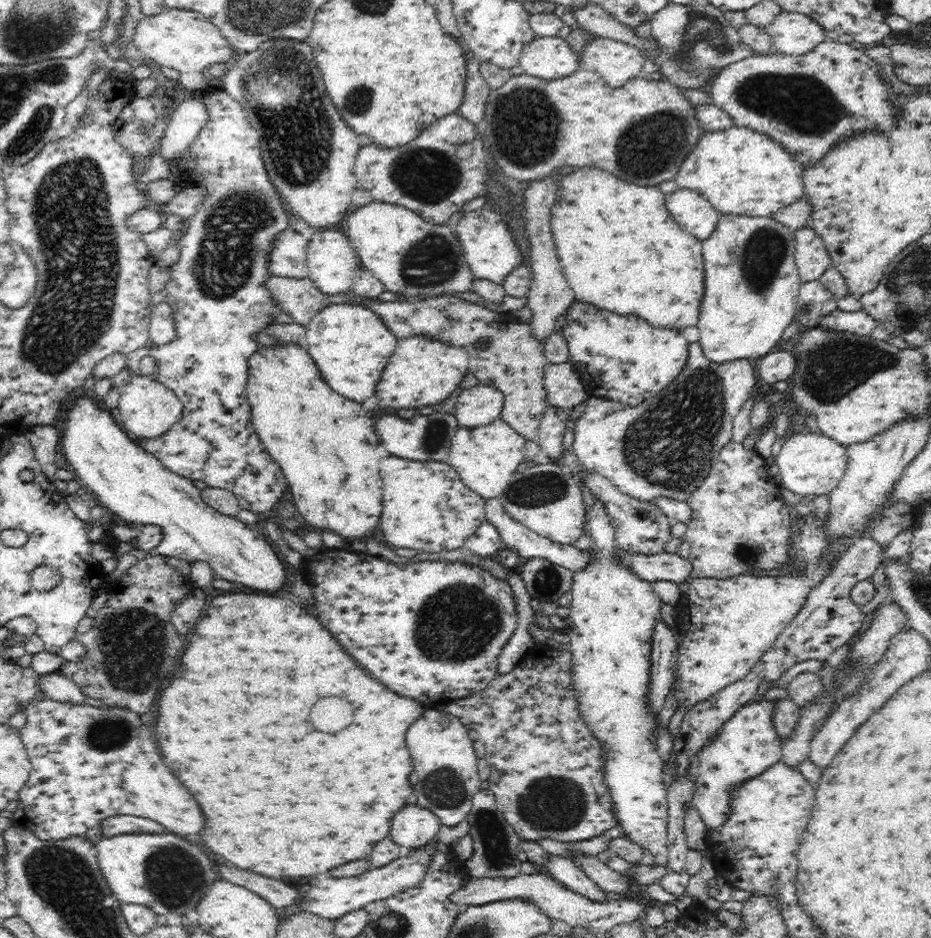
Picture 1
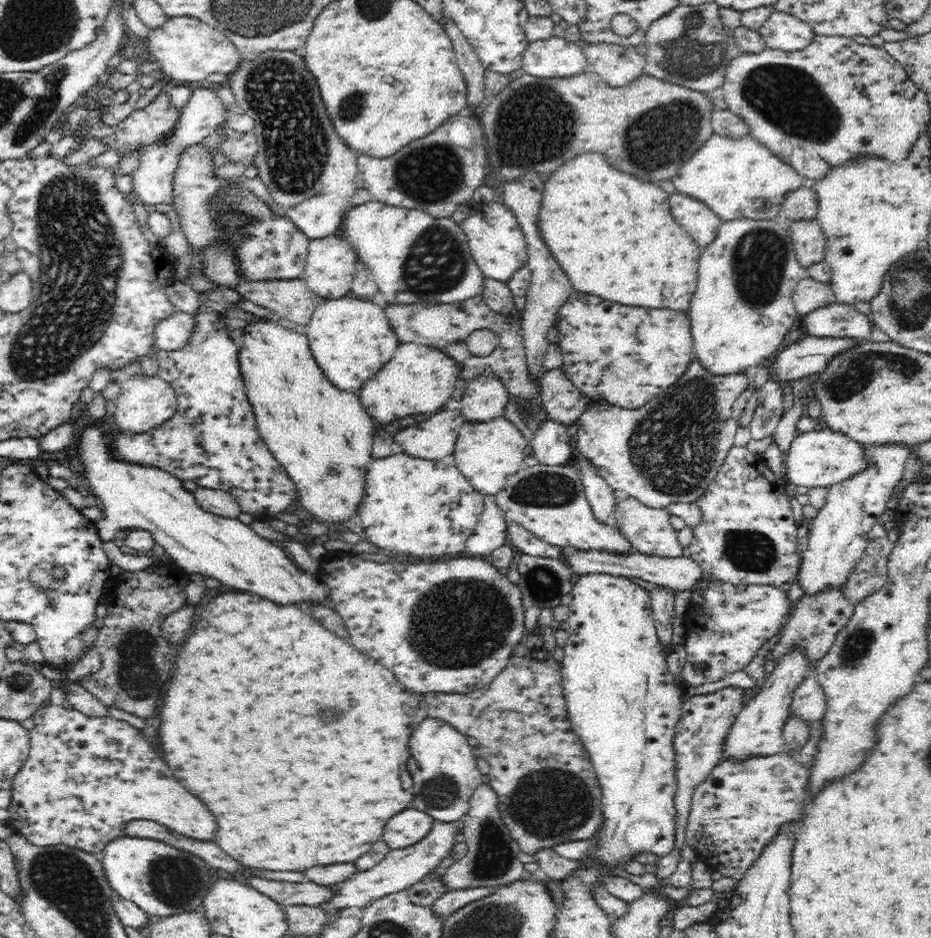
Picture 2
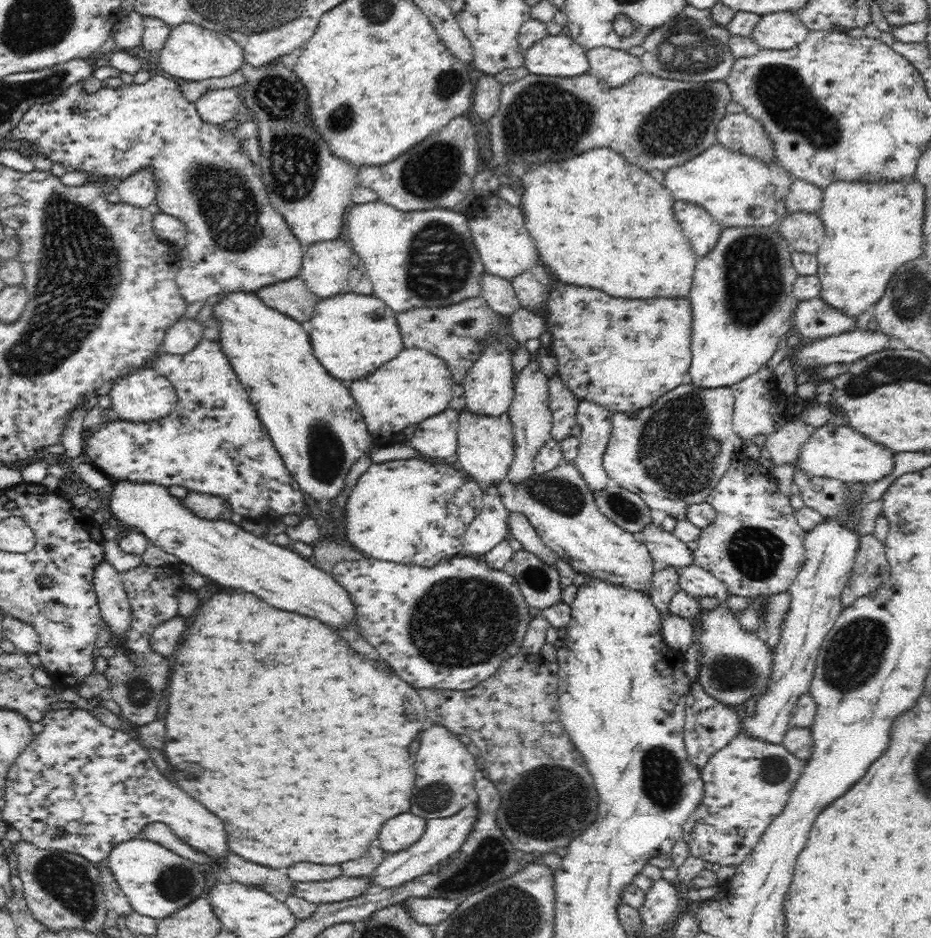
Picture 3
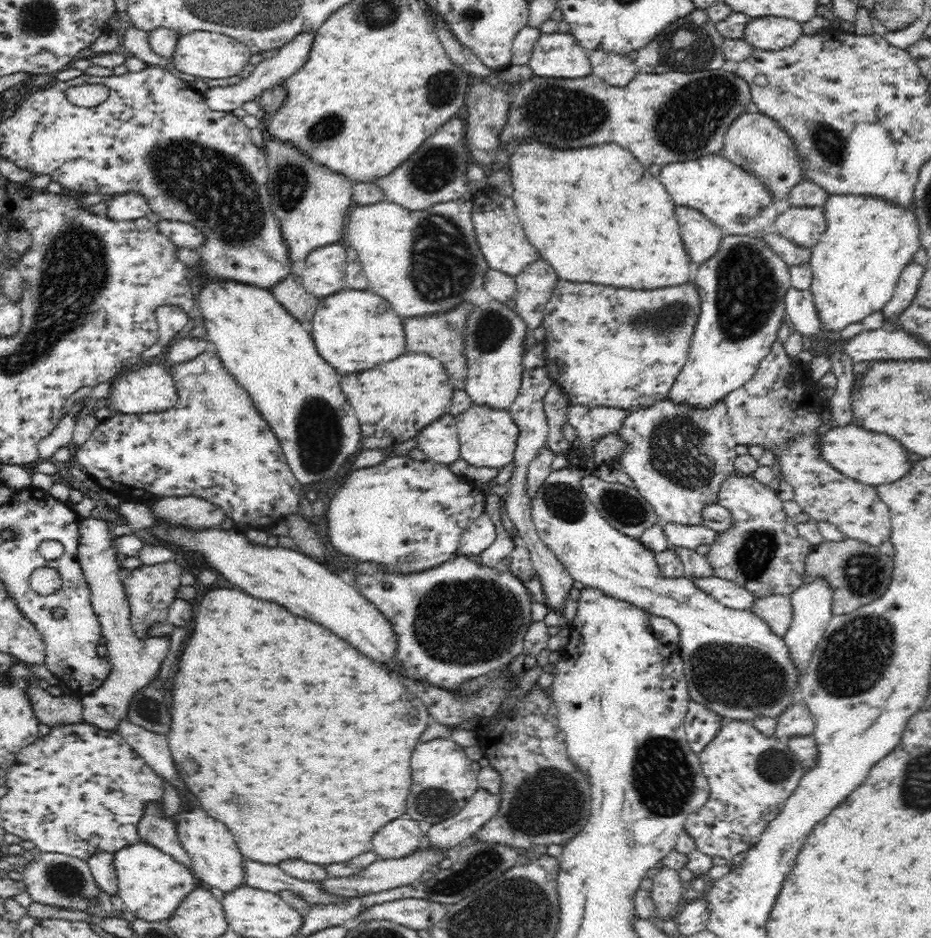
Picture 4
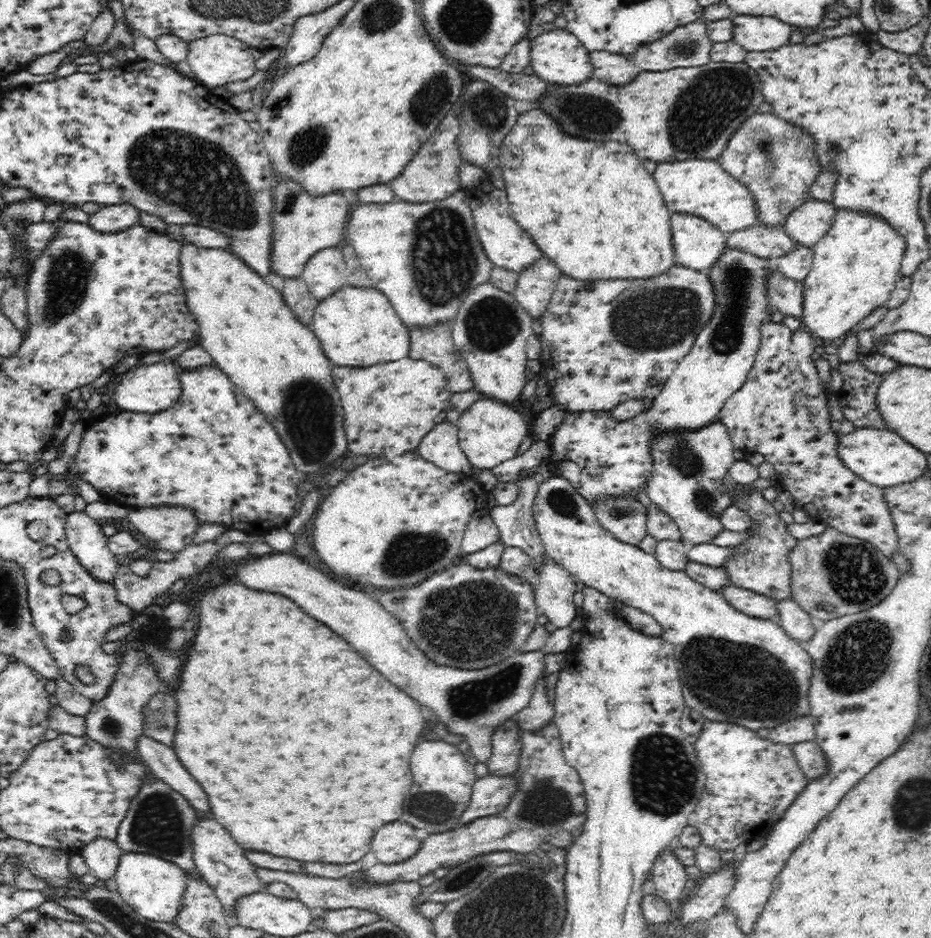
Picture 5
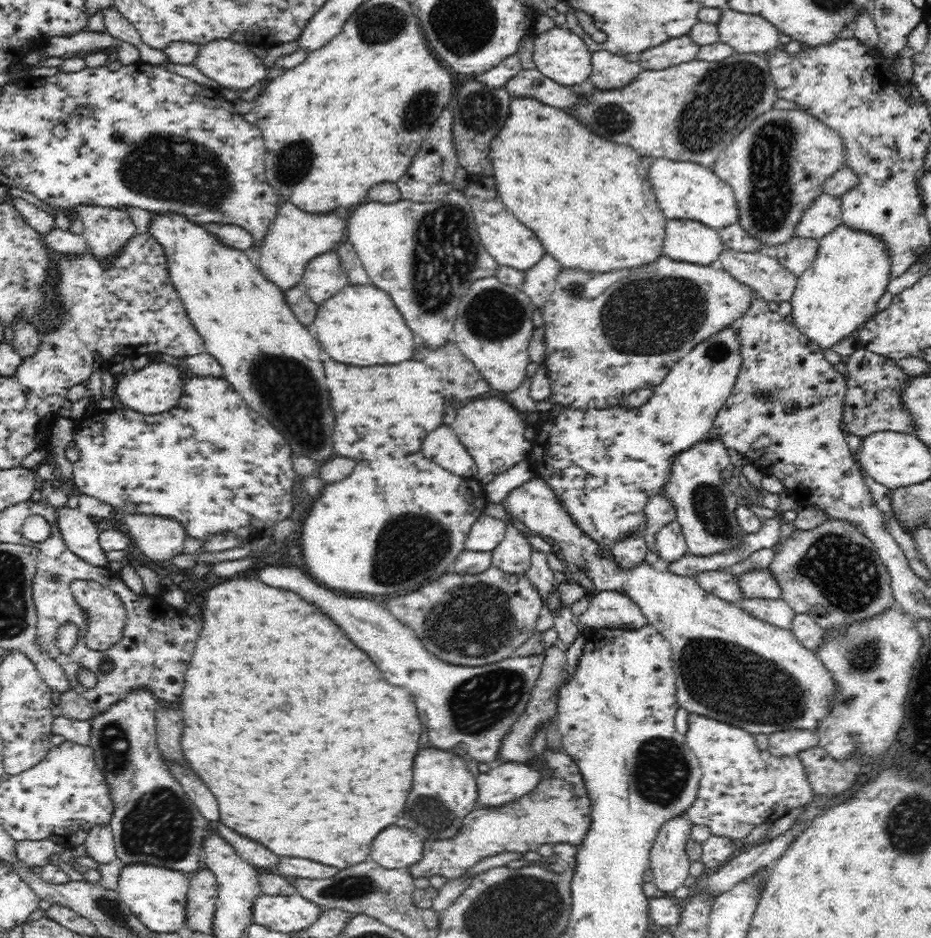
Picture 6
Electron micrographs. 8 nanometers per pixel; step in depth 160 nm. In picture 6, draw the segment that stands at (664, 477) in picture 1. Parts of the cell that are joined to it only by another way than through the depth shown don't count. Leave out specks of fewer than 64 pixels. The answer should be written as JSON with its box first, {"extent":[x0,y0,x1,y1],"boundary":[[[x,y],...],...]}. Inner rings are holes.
{"extent":[660,438,742,554],"boundary":[[[717,438],[698,441],[692,448],[682,450],[672,456],[670,479],[660,494],[666,495],[674,505],[675,520],[682,529],[687,549],[692,554],[716,554],[720,550],[728,550],[742,542],[742,532],[734,510],[738,505],[739,495],[723,488],[720,472],[730,464],[727,446]]]}

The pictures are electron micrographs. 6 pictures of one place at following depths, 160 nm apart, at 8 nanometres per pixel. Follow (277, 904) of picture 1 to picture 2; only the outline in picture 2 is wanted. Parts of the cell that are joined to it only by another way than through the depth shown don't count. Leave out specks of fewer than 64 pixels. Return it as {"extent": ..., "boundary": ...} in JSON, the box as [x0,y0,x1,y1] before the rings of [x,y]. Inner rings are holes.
{"extent":[243,878,333,906],"boundary":[[[246,878],[243,883],[282,906],[317,906],[333,898],[333,891],[326,885],[320,886],[306,880],[302,884],[290,884],[265,878]]]}

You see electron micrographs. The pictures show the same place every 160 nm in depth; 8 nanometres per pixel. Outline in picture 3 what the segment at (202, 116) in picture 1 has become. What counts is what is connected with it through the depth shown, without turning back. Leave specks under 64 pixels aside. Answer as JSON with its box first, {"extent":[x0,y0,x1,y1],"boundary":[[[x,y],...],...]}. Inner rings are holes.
{"extent":[115,85,242,208],"boundary":[[[241,85],[198,93],[198,99],[194,102],[198,117],[212,125],[222,125],[231,120],[238,113],[238,106],[242,104],[240,94],[242,88]],[[146,166],[132,172],[115,189],[124,204],[146,208],[154,202],[159,188],[155,172]]]}

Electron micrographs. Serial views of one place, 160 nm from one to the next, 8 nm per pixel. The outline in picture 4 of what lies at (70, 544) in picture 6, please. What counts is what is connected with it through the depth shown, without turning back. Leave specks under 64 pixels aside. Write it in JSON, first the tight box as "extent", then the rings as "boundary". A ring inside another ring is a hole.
{"extent":[78,517,170,730],"boundary":[[[92,517],[83,519],[79,531],[78,562],[91,590],[91,605],[101,623],[101,635],[111,662],[110,674],[102,686],[81,698],[83,720],[102,730],[116,730],[118,722],[126,719],[132,694],[158,676],[160,666],[170,650],[170,634],[147,639],[139,639],[135,635],[131,626],[130,605],[119,575],[121,566],[118,564],[118,552],[113,546],[114,537],[110,535],[108,521]]]}

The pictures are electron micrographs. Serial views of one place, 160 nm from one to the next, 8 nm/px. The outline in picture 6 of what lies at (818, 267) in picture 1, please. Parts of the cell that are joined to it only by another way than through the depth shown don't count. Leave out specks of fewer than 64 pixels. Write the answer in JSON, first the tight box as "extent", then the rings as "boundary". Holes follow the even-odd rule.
{"extent":[795,193,843,239],"boundary":[[[822,193],[812,200],[796,222],[795,236],[816,239],[826,236],[843,222],[840,199]]]}

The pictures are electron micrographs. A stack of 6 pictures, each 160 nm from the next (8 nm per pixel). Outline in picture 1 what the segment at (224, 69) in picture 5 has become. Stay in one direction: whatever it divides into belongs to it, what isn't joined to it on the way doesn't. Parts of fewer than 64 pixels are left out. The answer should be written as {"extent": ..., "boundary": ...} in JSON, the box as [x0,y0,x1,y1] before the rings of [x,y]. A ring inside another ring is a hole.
{"extent":[132,7,237,91],"boundary":[[[169,7],[160,14],[143,14],[137,21],[132,44],[140,50],[142,56],[148,58],[148,61],[178,70],[185,88],[194,91],[202,90],[208,85],[210,78],[206,71],[209,67],[213,64],[228,64],[237,56],[218,27],[203,14],[194,10]]]}

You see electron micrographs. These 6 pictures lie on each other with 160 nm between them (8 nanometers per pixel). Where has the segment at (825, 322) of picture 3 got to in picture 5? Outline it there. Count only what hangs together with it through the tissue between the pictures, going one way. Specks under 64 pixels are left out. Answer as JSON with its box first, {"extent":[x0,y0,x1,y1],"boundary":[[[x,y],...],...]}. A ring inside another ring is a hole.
{"extent":[767,270,803,322],"boundary":[[[778,270],[772,271],[767,280],[769,303],[784,316],[792,316],[803,322],[803,283],[792,280]]]}

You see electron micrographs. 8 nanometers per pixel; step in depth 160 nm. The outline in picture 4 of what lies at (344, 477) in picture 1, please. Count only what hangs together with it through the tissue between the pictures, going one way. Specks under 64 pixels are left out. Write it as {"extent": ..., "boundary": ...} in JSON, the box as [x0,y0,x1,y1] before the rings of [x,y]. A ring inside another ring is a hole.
{"extent":[198,281,361,486],"boundary":[[[208,281],[201,288],[198,304],[207,332],[205,339],[230,375],[248,390],[256,408],[272,426],[294,477],[304,486],[336,478],[346,460],[361,452],[360,426],[352,406],[340,390],[340,376],[320,358],[310,332],[302,328],[298,319],[284,309],[269,290],[256,286],[234,281]]]}

